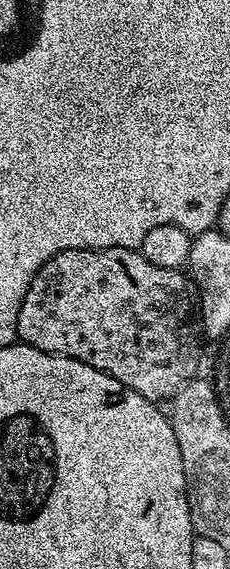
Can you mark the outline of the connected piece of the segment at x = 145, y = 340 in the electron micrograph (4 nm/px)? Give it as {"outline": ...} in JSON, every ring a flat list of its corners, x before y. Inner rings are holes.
{"outline":[[115,246,105,250,67,250,49,260,43,268,34,276,34,280,28,285,26,296,22,300,22,308,18,312,18,324,16,325,16,337,23,345,33,346,47,354,61,354,74,360,82,360,82,364,90,364,90,368,98,368,98,372,106,372,118,384,138,392,138,396,146,396,146,400,160,404,165,400,176,397,176,393,197,377,200,368,196,365,197,346,196,338,193,338,191,325,186,321,187,299,184,296,184,282,178,270,170,268,158,268,158,264,150,264,146,256,142,256,139,249,126,246]]}

